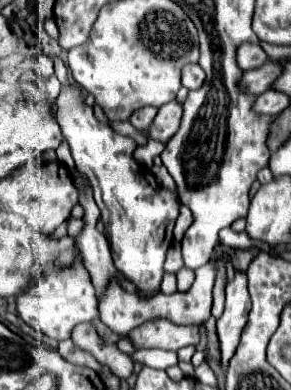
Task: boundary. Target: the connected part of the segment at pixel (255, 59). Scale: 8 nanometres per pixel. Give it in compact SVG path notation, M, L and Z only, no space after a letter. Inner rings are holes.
M243 43L237 49L237 63L241 69L249 71L249 69L257 69L259 65L263 65L267 61L267 53L255 45L255 43Z

